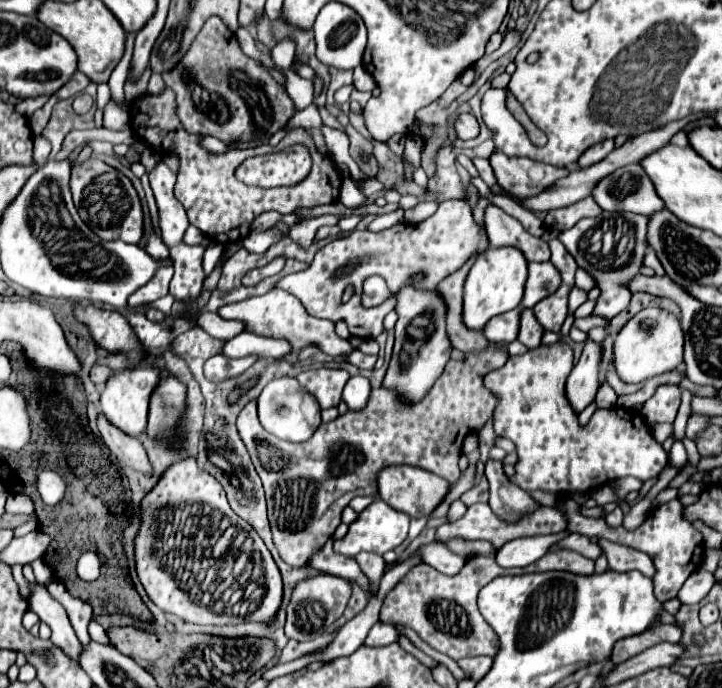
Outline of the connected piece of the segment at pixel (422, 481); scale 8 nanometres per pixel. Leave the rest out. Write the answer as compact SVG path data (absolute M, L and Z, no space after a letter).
M391 465L387 469L381 469L377 477L377 489L379 489L379 497L393 509L403 511L411 517L425 517L425 515L431 515L433 509L443 501L445 493L449 491L449 483L419 467Z

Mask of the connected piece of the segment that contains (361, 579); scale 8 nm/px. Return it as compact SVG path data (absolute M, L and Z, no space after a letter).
M331 536L327 543L323 545L323 549L317 551L309 559L309 565L313 569L317 569L317 571L323 571L323 573L329 573L329 575L339 575L339 577L345 577L345 579L355 581L362 589L367 590L369 579L359 569L355 557L347 557L347 555L335 553L333 551L333 542Z

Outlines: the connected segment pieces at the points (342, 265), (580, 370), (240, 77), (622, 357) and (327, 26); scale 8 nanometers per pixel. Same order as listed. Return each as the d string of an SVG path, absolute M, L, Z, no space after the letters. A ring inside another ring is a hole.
M451 199L443 201L435 215L417 225L397 223L391 229L379 233L371 233L369 229L355 229L341 239L337 237L315 253L311 265L305 271L283 277L279 281L279 289L285 289L297 299L301 299L307 313L311 313L313 317L329 319L333 323L345 321L353 337L375 339L383 333L383 319L389 311L395 309L397 293L405 285L433 291L447 275L461 269L473 255L479 257L481 253L485 253L485 249L485 229L477 227L469 203L465 203L463 199ZM419 273L423 277L415 281L413 277ZM369 275L381 275L391 291L391 297L383 305L373 309L365 309L361 305L361 285ZM349 285L353 285L353 297L343 305L341 295Z
M587 341L583 355L579 363L573 367L573 371L567 377L567 397L569 403L573 403L573 411L581 413L589 403L593 403L597 395L597 373L599 373L599 361L601 361L601 347L595 341Z
M219 17L207 19L183 61L161 77L177 95L177 115L187 131L213 135L231 145L269 139L295 113L283 85L241 51L235 35Z
M643 309L635 313L617 333L613 343L613 367L621 381L643 383L649 377L673 371L683 363L683 331L675 315L665 309Z
M339 1L325 5L315 19L313 31L315 31L315 41L319 43L317 45L319 61L327 63L329 67L337 67L337 69L355 69L357 65L361 65L365 43L367 43L367 31L365 31L363 19L351 7Z

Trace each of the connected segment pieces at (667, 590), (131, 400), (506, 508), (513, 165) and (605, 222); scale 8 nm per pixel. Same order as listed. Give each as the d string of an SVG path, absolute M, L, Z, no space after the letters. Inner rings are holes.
M567 499L559 505L559 509L569 517L569 523L573 525L571 529L577 529L573 533L577 535L583 535L583 537L567 537L563 541L559 541L557 545L553 545L549 551L555 551L557 547L569 547L589 559L597 559L601 555L601 549L599 545L595 543L595 539L609 539L613 543L619 543L619 545L627 545L627 547L633 547L637 551L643 551L651 557L653 565L655 565L655 575L653 575L653 585L655 585L655 597L665 603L669 599L673 599L681 585L687 581L687 577L699 569L701 561L703 561L703 553L699 551L701 543L703 543L703 537L701 533L689 523L683 519L681 511L683 511L683 505L679 503L679 499L673 499L665 505L659 505L659 507L653 507L645 521L635 529L635 531L625 531L625 527L609 527L605 523L605 519L589 519L589 517L583 517L579 515L579 505L573 501L573 499Z
M133 367L133 369L123 369L119 373L113 373L105 389L101 393L101 411L103 415L121 431L137 437L139 433L145 431L147 427L147 413L149 413L149 397L153 389L157 389L157 381L161 379L163 369L161 367Z
M487 461L485 477L489 481L489 505L505 521L517 521L523 513L537 509L539 505L517 485L509 485L509 477L503 471L503 461Z
M497 149L489 157L489 163L493 165L497 185L503 191L507 191L511 197L517 197L517 199L537 195L543 189L547 189L549 185L553 185L559 177L565 177L565 173L569 173L567 169L541 163L541 179L533 181L529 171L531 171L531 167L539 167L539 163L535 163L527 157L507 157L505 153L501 153Z
M601 213L593 219L581 219L575 227L563 231L559 241L567 247L567 251L575 257L581 269L587 269L599 283L601 295L597 299L595 313L607 319L613 319L619 311L623 311L631 293L625 283L631 281L633 275L639 273L641 261L647 249L647 217L635 213Z

